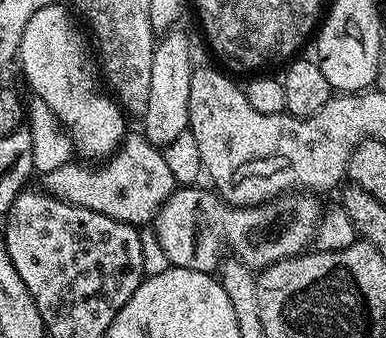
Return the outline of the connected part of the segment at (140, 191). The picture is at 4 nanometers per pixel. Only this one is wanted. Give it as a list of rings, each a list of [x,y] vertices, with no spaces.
[[[143,135],[125,136],[116,152],[103,163],[97,164],[100,165],[97,169],[91,169],[88,163],[76,164],[69,163],[43,174],[43,188],[53,197],[61,197],[63,201],[104,213],[128,225],[144,227],[147,221],[148,224],[155,222],[156,212],[178,188],[163,152],[151,145]]]

